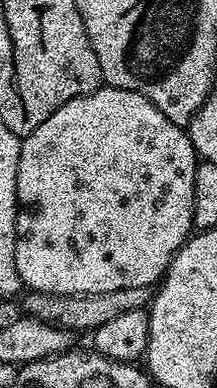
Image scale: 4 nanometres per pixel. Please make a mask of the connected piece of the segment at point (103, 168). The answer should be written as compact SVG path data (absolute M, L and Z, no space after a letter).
M103 86L98 88L92 94L84 94L80 98L72 98L72 102L64 102L52 118L44 118L32 134L28 134L22 140L22 149L20 150L20 162L16 170L16 194L18 195L18 241L16 242L16 270L20 274L23 285L31 292L43 292L46 295L94 295L104 294L105 291L120 290L121 287L148 287L157 285L165 276L167 268L174 260L175 254L181 250L182 245L190 239L192 229L194 228L194 187L196 186L196 166L200 163L200 157L193 142L190 140L190 133L183 125L169 120L159 108L148 98L144 98L138 92L124 90L123 88L111 88Z

